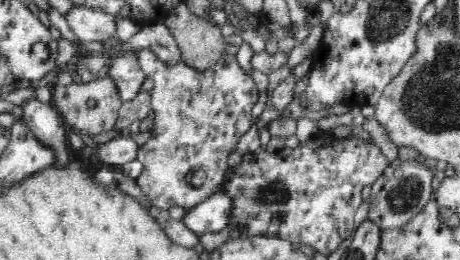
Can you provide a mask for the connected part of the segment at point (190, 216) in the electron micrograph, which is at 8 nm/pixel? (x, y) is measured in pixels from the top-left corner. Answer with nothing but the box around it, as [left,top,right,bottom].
[182,194,236,232]

